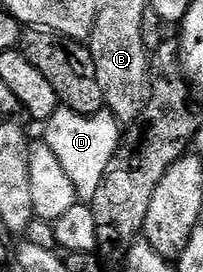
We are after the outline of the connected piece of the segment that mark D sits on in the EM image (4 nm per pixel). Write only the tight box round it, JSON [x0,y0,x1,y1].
[43,106,122,203]

